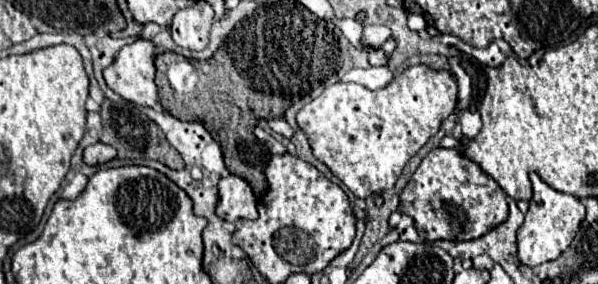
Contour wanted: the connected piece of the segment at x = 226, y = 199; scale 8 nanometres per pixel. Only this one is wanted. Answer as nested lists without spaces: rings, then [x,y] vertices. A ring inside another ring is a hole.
[[[229,174],[227,178],[221,178],[217,216],[227,222],[237,222],[241,218],[257,218],[257,200],[253,196],[253,190],[239,176]]]

